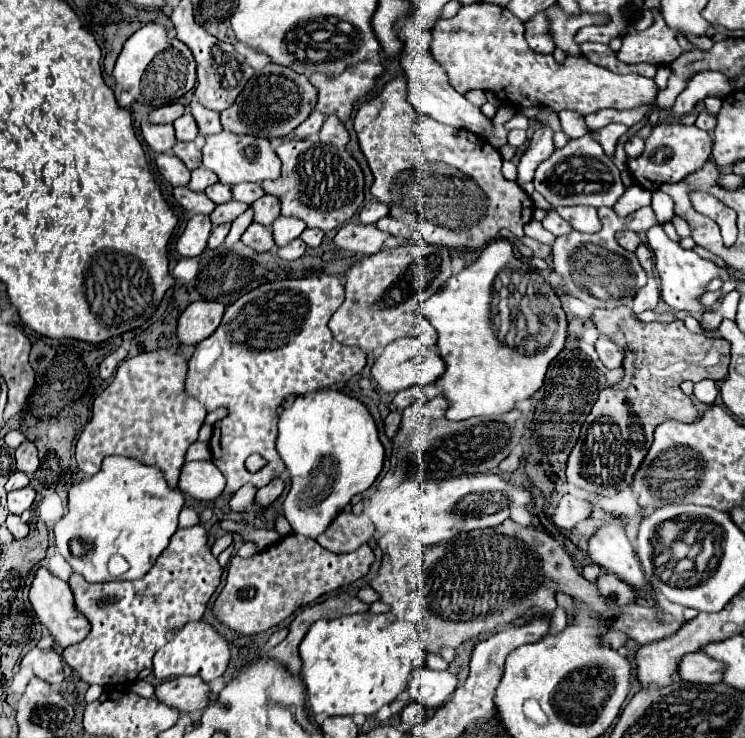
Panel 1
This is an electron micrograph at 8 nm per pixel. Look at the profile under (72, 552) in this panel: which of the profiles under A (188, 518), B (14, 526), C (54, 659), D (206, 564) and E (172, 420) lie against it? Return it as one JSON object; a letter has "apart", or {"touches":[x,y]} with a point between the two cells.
{"A":{"touches":[177,517]},"B":"apart","C":"apart","D":{"touches":[155,560]},"E":{"touches":[140,462]}}

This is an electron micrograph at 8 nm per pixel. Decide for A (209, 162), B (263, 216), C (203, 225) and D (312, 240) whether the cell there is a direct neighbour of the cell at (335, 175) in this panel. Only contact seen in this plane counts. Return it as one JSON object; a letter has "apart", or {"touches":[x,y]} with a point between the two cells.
{"A":{"touches":[279,168]},"B":{"touches":[278,200]},"C":"apart","D":{"touches":[316,227]}}

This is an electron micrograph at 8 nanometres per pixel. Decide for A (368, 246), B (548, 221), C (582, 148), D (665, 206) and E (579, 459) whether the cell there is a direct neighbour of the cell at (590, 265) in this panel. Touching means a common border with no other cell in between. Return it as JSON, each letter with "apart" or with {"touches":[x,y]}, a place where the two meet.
{"A":"apart","B":{"touches":[563,234]},"C":{"touches":[606,206]},"D":{"touches":[654,213]},"E":{"touches":[611,307]}}

